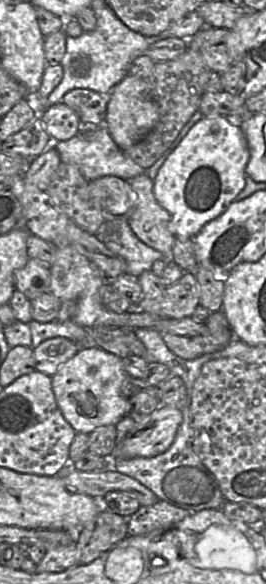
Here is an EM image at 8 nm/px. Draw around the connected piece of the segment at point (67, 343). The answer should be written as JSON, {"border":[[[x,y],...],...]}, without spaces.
{"border":[[[57,336],[47,339],[33,349],[35,370],[52,377],[80,350],[81,348],[68,338]]]}

